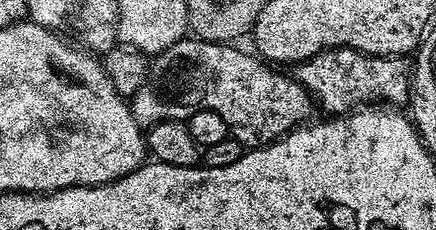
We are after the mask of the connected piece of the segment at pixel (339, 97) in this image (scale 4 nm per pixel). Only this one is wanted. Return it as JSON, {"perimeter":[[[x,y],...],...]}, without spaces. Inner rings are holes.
{"perimeter":[[[352,47],[322,51],[293,67],[293,77],[331,117],[348,114],[364,105],[406,104],[411,98],[411,73],[412,68],[406,58],[370,55]]]}

